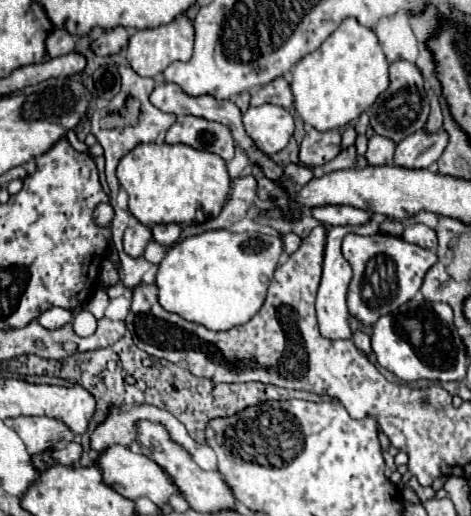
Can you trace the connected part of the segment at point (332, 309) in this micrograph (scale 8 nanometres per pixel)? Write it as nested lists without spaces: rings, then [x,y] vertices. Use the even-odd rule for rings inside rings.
[[[368,221],[364,225],[344,225],[344,227],[330,227],[326,233],[326,249],[324,249],[324,271],[322,271],[322,281],[318,287],[318,295],[316,295],[316,315],[318,315],[318,325],[320,325],[320,333],[328,339],[350,339],[352,331],[348,325],[348,307],[346,307],[346,289],[348,283],[352,279],[352,269],[348,265],[348,261],[342,257],[340,253],[340,243],[344,239],[344,235],[348,233],[358,233],[358,235],[374,235],[378,233],[378,223],[376,221]]]

